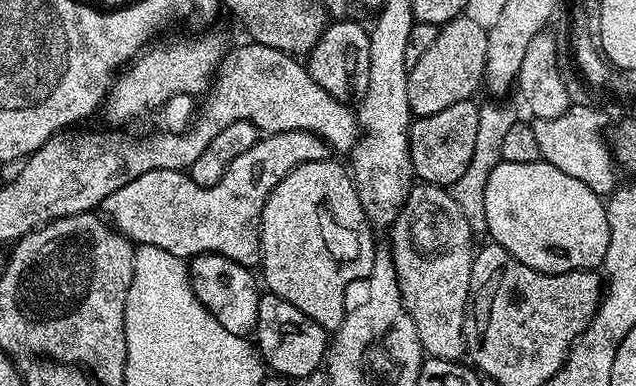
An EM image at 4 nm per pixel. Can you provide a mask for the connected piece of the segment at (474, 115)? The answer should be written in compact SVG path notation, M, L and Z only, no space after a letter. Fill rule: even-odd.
M469 99L454 103L454 107L446 107L446 111L438 111L438 115L426 115L413 120L412 130L408 132L408 142L412 171L421 182L451 187L455 181L462 179L462 175L466 175L466 167L470 167L470 159L474 155L479 110L480 105Z

